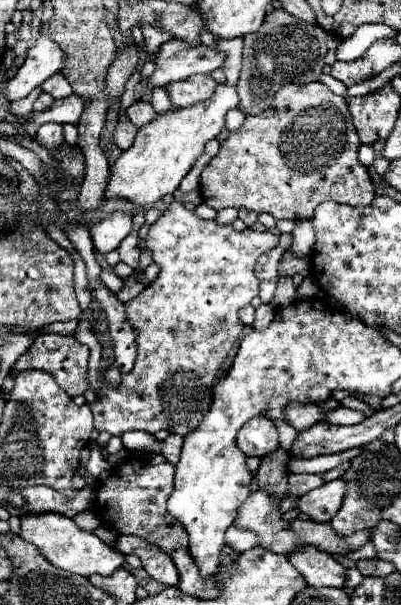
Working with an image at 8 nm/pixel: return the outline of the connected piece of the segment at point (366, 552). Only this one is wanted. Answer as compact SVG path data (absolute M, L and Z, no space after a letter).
M368 542L359 548L359 550L350 552L347 556L354 561L358 561L360 559L373 559L377 557L377 551L373 544Z

